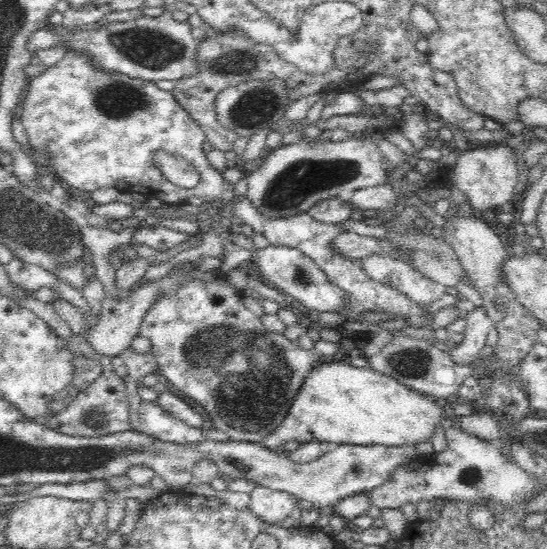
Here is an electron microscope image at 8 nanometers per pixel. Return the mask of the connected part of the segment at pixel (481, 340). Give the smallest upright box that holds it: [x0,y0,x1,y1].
[449,305,494,365]

